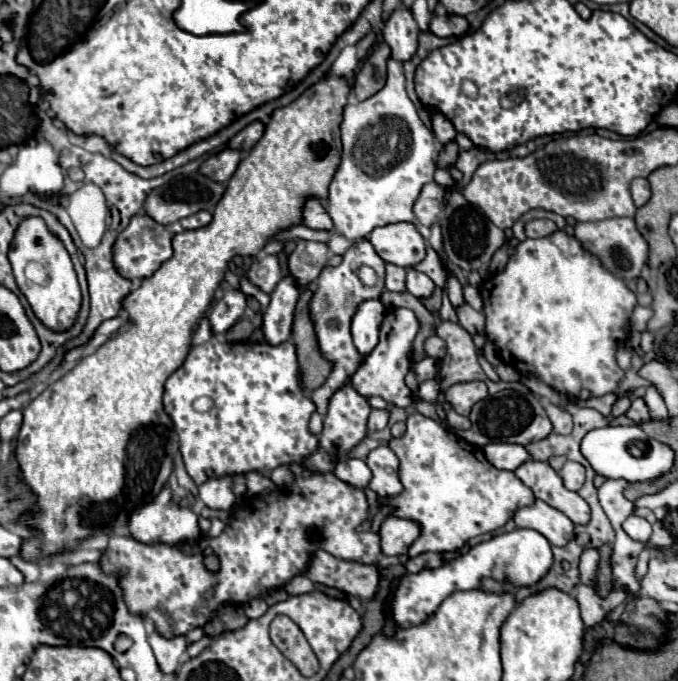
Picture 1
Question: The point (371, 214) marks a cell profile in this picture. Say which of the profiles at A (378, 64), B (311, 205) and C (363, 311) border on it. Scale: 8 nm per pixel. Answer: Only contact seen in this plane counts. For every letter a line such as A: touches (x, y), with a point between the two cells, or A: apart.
A: touches (381, 87)
B: touches (329, 216)
C: apart

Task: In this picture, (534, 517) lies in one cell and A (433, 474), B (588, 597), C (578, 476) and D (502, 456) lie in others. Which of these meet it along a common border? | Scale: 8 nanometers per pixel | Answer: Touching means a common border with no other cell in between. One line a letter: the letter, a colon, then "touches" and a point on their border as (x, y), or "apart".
A: touches (522, 506)
B: apart
C: apart
D: apart

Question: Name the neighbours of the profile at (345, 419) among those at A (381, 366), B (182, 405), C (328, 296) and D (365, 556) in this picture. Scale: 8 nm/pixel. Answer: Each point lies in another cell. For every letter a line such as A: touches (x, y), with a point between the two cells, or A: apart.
A: touches (357, 390)
B: touches (313, 453)
C: touches (332, 394)
D: touches (323, 472)

